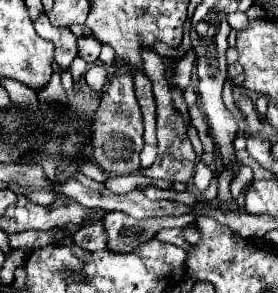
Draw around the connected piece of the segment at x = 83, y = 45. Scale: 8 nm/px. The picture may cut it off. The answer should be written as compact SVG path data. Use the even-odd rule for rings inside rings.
M80 36L78 38L78 54L88 62L94 64L100 54L100 42L94 36Z

